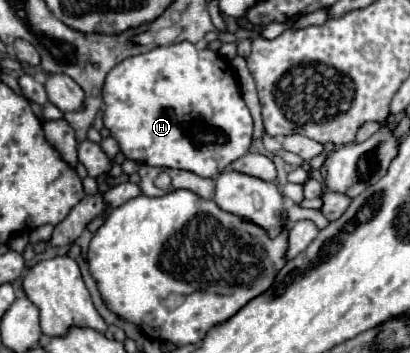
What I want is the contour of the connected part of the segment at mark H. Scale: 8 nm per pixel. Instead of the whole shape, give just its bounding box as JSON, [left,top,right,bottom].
[104,42,252,178]

